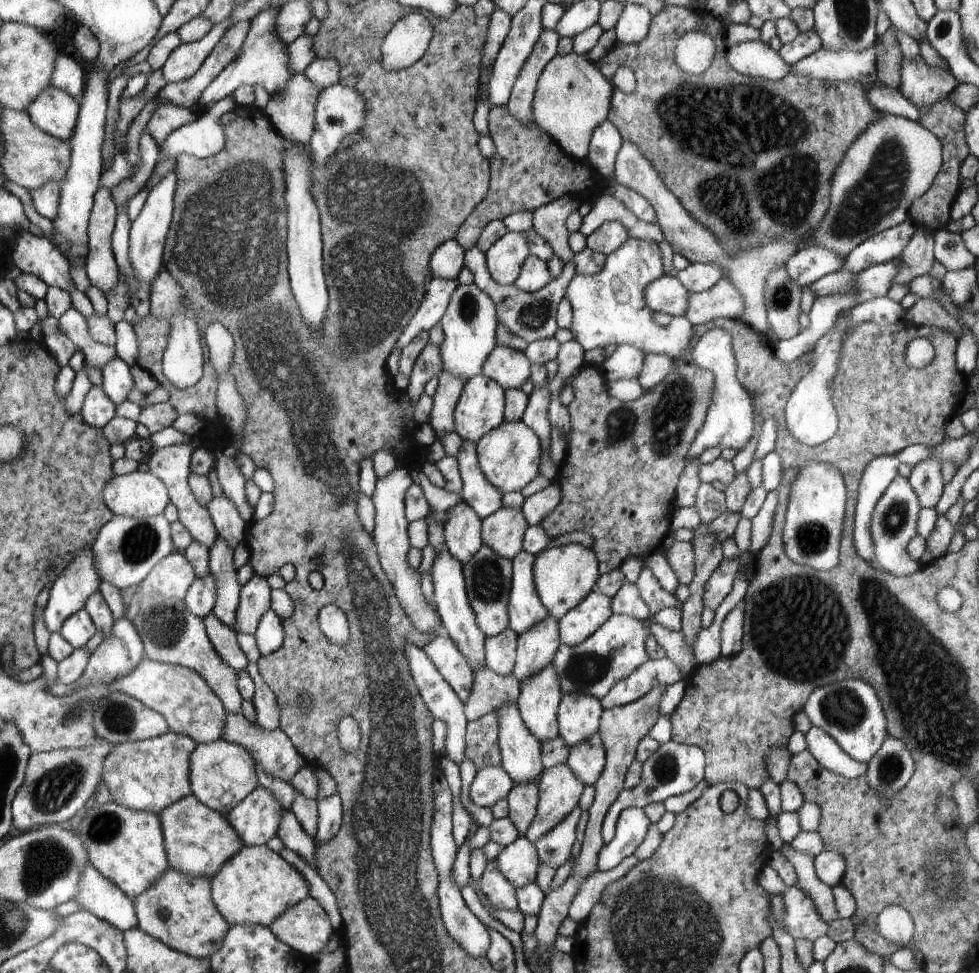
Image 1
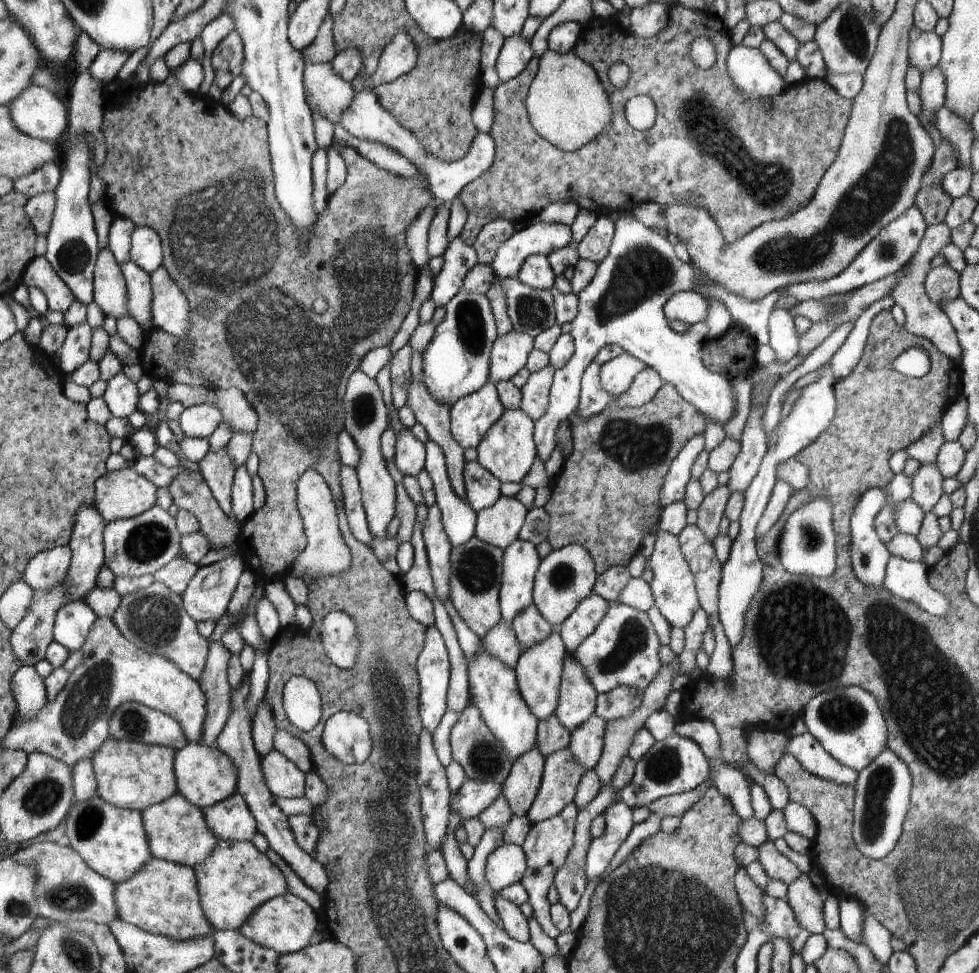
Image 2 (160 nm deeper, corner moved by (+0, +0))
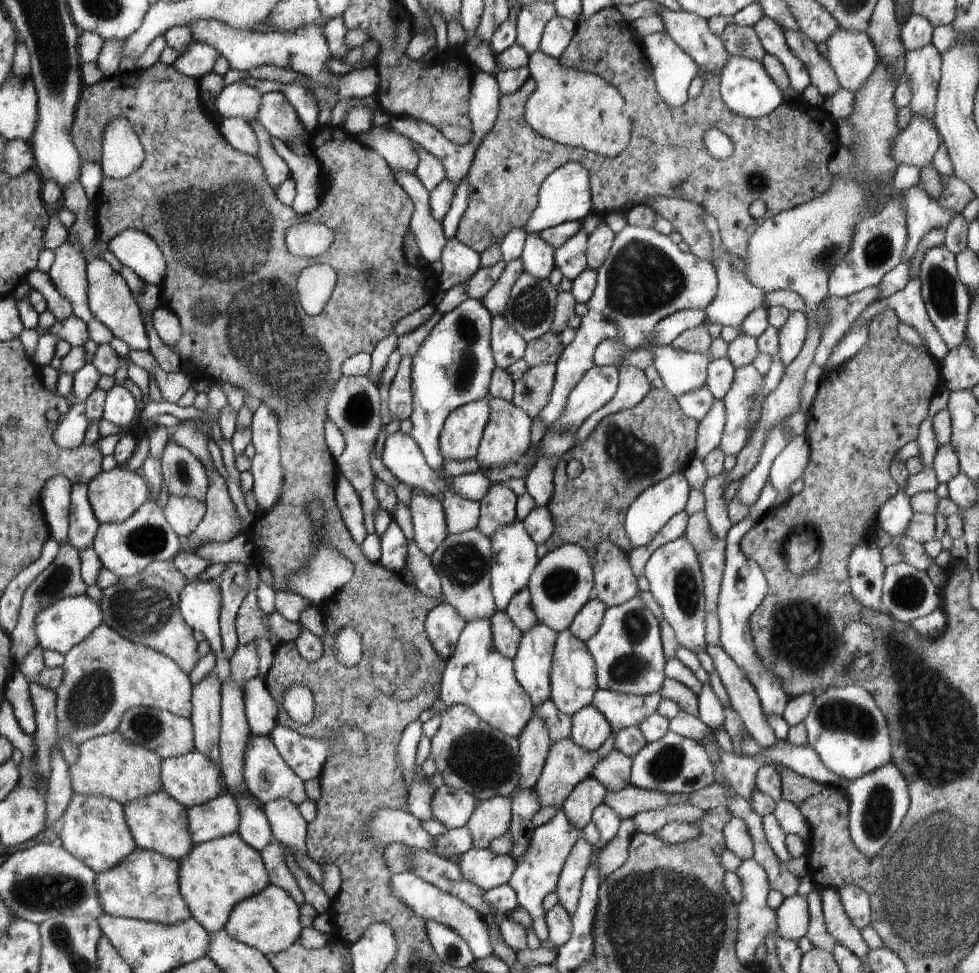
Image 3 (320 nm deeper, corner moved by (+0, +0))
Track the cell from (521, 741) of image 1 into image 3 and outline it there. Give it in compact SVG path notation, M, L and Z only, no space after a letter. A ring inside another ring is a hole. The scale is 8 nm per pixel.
M491 617L468 621L462 629L454 654L447 658L441 674L439 697L446 706L469 706L485 723L518 738L535 710L530 695L515 677L513 661L496 650Z

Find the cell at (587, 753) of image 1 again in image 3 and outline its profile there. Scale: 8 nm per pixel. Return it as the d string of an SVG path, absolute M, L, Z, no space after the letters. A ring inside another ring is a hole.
M589 704L571 716L571 739L580 748L597 751L614 730L602 713Z

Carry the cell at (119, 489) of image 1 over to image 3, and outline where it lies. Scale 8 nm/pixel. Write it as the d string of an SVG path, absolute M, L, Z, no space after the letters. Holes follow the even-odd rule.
M118 465L108 472L100 471L87 484L87 497L100 525L119 523L130 518L150 498L150 489L143 476L139 476L125 465Z

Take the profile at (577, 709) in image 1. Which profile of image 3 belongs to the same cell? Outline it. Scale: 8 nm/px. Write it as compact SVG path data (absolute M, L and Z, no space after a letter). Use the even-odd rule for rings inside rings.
M569 628L559 632L554 645L550 673L551 701L563 713L574 716L579 710L592 704L594 693L598 690L596 672L594 659L586 643L576 638Z

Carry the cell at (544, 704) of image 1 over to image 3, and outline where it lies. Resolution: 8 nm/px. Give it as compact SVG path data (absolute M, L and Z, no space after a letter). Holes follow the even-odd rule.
M538 622L523 632L512 660L515 677L530 695L534 706L550 699L550 673L557 638L555 630Z

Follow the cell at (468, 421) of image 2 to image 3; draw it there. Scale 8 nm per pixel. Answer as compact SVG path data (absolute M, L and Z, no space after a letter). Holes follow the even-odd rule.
M486 399L453 410L439 434L439 449L446 462L476 458L490 411Z

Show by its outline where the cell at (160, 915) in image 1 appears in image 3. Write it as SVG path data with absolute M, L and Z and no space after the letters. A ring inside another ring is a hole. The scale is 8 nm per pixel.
M136 848L111 869L95 876L95 889L104 915L177 925L191 917L179 889L180 863L156 851Z

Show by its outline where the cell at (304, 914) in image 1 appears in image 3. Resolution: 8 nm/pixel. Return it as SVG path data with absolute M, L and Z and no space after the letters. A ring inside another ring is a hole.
M270 884L262 892L238 902L232 908L223 929L235 941L243 942L261 953L268 954L288 949L298 940L303 928L300 925L298 905L286 891Z

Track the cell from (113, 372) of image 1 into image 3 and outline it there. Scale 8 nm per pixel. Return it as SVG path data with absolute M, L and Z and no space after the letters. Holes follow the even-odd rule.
M114 385L107 393L103 408L103 418L127 431L130 422L138 417L140 404L132 393L122 385Z

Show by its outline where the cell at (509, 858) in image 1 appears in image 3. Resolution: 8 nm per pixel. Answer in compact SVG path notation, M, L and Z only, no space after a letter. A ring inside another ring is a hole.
M470 849L455 860L465 881L483 891L507 884L516 862L508 855L496 855L489 849Z

